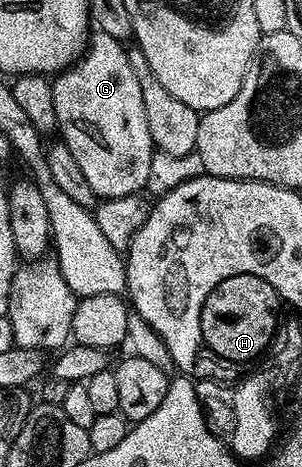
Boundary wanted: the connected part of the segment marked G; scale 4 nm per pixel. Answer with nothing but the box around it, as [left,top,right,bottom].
[52,31,156,200]

